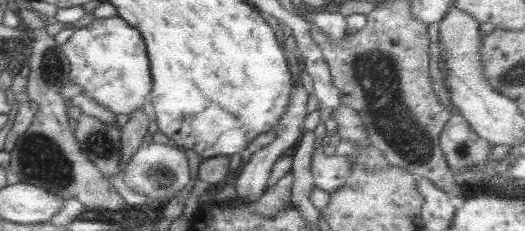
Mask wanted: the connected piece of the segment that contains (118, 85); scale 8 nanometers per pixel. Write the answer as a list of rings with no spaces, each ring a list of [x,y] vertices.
[[[113,17],[97,19],[73,34],[60,45],[60,53],[67,60],[69,83],[81,89],[81,95],[105,107],[114,115],[129,115],[142,109],[151,91],[149,62],[142,37],[129,23]]]

